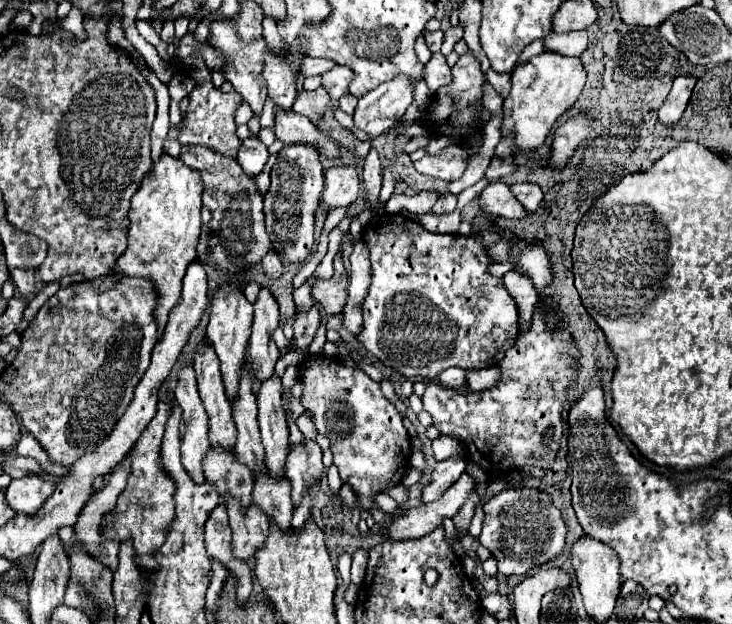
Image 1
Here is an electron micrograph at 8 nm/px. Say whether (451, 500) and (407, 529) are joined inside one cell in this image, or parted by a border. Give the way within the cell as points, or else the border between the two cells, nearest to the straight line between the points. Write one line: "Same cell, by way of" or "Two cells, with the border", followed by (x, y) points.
Same cell, by way of (431, 514)

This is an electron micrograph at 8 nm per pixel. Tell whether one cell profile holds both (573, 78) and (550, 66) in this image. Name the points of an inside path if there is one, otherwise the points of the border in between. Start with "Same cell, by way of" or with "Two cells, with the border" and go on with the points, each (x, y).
Same cell, by way of (559, 74)

